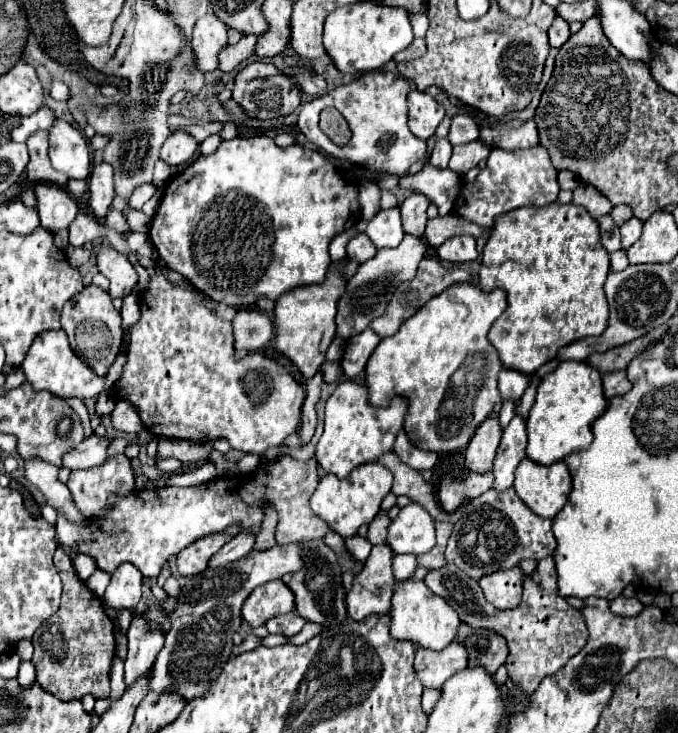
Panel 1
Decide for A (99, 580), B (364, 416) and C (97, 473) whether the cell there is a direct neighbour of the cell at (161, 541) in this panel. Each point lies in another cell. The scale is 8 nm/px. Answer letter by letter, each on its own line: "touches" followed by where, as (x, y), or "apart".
A: touches (103, 570)
B: touches (317, 463)
C: touches (112, 503)

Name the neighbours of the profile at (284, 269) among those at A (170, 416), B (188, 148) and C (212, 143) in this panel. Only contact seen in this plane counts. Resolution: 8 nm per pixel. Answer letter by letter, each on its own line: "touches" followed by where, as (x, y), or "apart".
A: touches (194, 288)
B: touches (189, 163)
C: touches (212, 152)

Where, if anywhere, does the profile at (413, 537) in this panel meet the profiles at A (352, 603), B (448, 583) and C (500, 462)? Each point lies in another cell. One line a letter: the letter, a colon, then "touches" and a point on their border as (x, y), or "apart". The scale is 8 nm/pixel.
A: touches (390, 548)
B: apart
C: apart

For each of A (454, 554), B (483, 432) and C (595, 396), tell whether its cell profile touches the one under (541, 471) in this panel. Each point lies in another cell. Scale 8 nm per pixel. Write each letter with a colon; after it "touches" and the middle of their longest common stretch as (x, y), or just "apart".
A: touches (528, 506)
B: apart
C: touches (543, 464)

